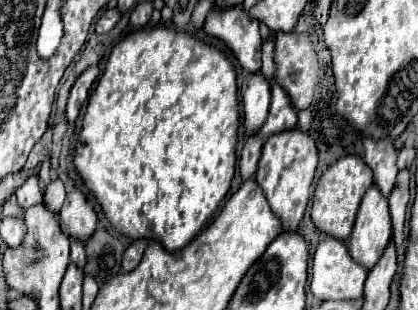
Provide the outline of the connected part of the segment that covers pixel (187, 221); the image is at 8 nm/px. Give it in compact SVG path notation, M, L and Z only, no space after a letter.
M158 26L158 28L142 28L132 34L128 34L124 40L120 40L108 60L106 68L98 80L98 86L94 94L88 100L86 114L82 120L82 130L78 136L78 146L76 146L76 156L74 156L74 166L84 178L86 186L90 192L98 198L102 204L110 224L124 236L128 238L146 238L146 240L158 240L166 250L174 252L184 248L214 216L218 210L220 202L230 190L234 170L236 170L236 144L238 144L238 128L240 128L240 110L238 110L238 82L236 82L236 70L228 56L222 50L216 50L212 44L206 44L198 40L190 32L178 32L168 26Z

